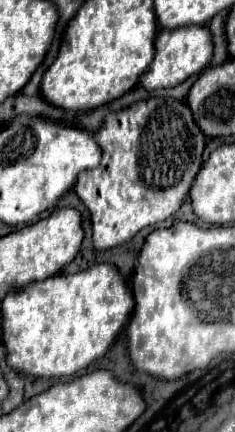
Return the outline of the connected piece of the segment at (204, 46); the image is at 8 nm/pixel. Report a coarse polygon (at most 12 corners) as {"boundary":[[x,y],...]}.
{"boundary":[[206,26],[160,30],[138,84],[172,88],[212,60]]}

